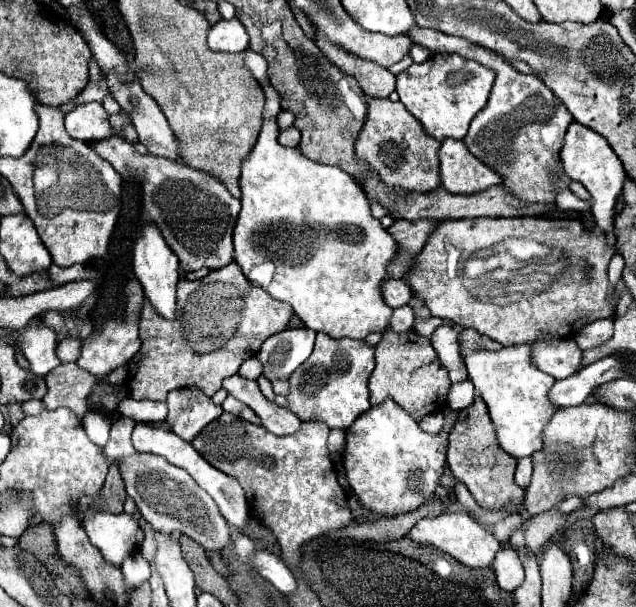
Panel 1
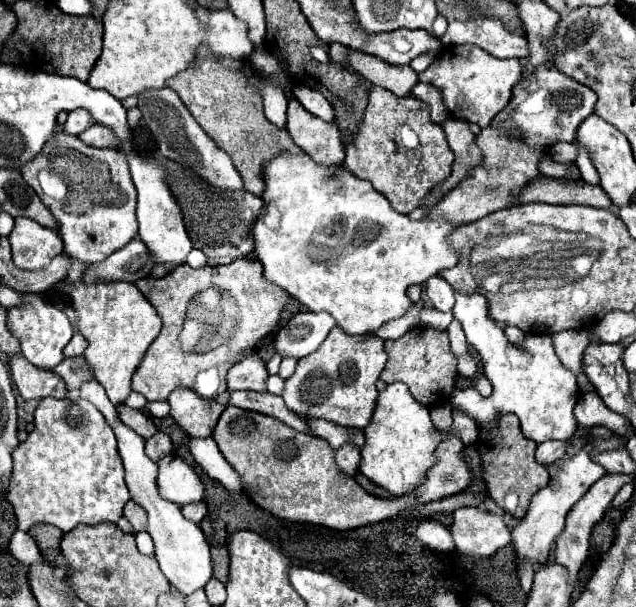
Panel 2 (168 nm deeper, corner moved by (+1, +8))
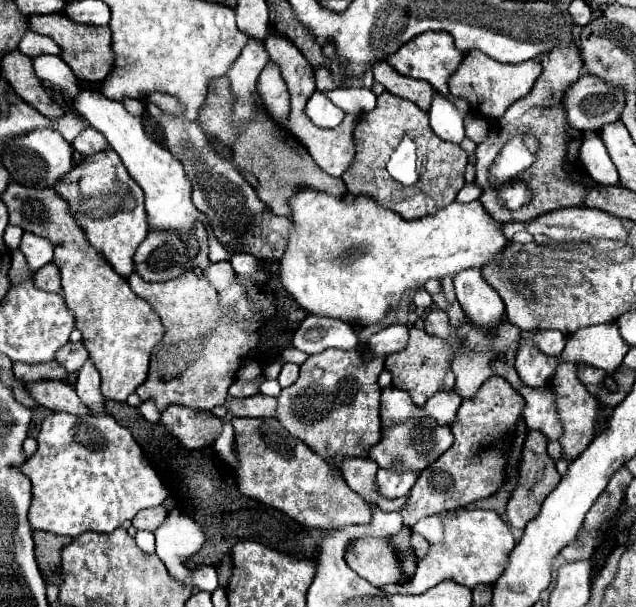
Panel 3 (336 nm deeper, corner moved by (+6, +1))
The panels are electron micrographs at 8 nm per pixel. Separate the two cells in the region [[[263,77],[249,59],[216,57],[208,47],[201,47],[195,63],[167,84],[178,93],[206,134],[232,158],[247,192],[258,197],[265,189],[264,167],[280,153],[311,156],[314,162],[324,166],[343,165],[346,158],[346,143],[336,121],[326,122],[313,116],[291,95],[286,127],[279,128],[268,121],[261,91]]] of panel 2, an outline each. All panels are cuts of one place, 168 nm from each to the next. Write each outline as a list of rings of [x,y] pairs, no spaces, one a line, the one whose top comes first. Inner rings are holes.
[[[201,47],[195,63],[171,78],[167,84],[178,93],[179,99],[206,134],[232,158],[247,192],[258,197],[265,189],[264,167],[270,160],[283,152],[305,155],[285,127],[279,128],[264,115],[261,91],[263,77],[249,59],[216,57],[208,47]]]
[[[291,95],[285,128],[295,144],[314,162],[324,166],[343,165],[346,143],[339,125],[336,121],[326,122],[313,116]]]

